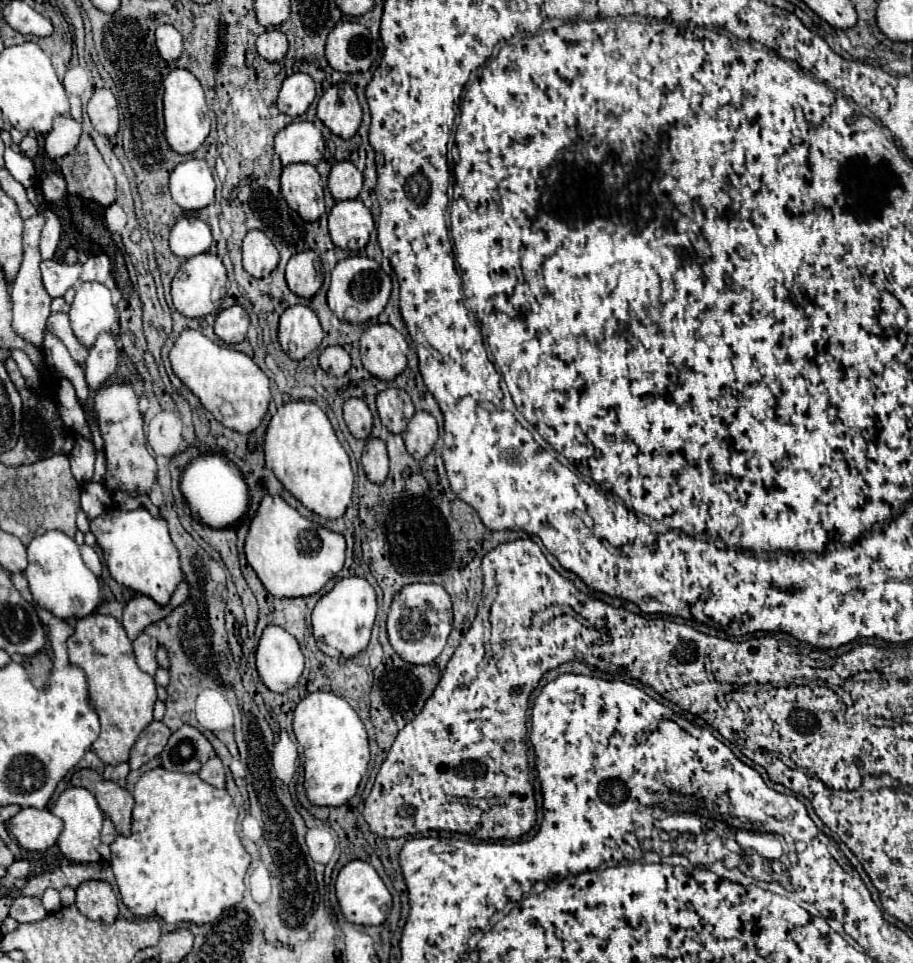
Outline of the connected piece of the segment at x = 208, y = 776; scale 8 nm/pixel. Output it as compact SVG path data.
M217 756L209 758L209 762L205 762L205 766L199 770L199 776L215 788L225 788L225 768Z

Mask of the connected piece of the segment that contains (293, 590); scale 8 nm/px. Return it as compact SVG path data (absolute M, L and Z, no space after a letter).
M267 494L255 518L245 542L245 556L249 566L257 572L263 586L275 598L297 598L317 594L345 564L347 542L345 536L333 532L317 522L307 520L295 508L291 508L281 496Z

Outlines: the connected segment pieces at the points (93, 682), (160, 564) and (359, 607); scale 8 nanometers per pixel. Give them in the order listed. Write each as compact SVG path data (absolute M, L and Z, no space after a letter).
M91 614L77 620L75 634L67 640L67 650L71 664L83 668L87 674L91 702L101 720L101 734L93 742L93 752L101 762L111 766L127 762L139 734L153 720L153 704L157 700L155 680L137 668L133 644L113 616Z
M109 508L91 520L91 532L103 550L111 576L119 584L153 598L161 606L169 602L173 586L177 588L183 582L183 572L179 552L169 536L169 524L163 516L153 516L145 508L133 512Z
M359 576L339 580L327 594L319 598L313 610L313 636L319 648L331 658L351 658L367 648L371 628L377 616L377 594L373 586Z

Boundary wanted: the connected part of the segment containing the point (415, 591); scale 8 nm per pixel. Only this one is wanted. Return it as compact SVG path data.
M409 584L401 590L405 594L405 602L401 604L395 596L389 616L387 616L387 632L389 642L395 652L409 664L431 664L443 650L449 632L453 628L453 608L447 590L441 584Z

